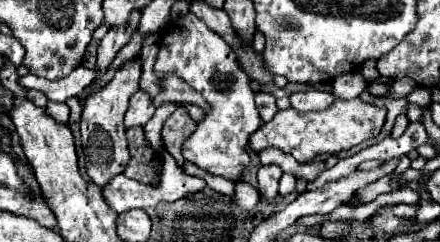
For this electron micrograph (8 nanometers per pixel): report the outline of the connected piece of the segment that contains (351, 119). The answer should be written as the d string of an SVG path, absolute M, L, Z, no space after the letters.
M360 98L354 100L334 100L330 108L322 112L306 112L298 114L294 108L278 112L270 122L262 124L256 134L250 138L250 148L260 152L264 148L276 146L288 154L292 154L298 162L308 162L318 154L336 154L340 150L354 148L362 142L376 138L386 122L386 108L376 106L370 102L362 102Z

